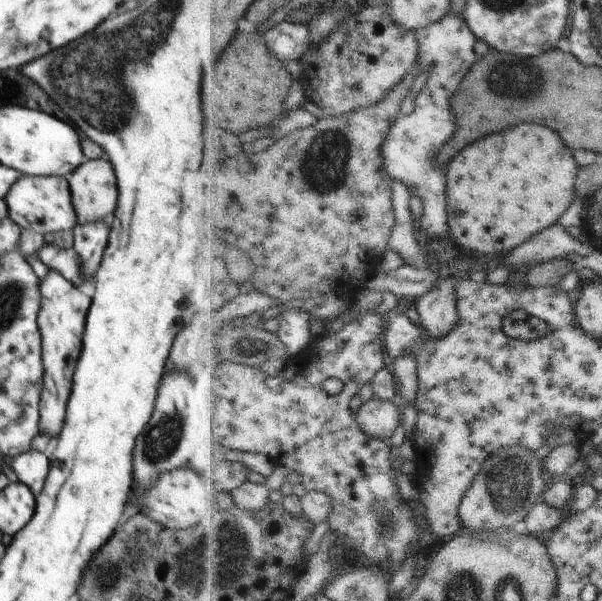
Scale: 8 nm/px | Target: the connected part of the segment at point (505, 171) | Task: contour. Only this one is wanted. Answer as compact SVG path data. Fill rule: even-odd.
M517 125L517 129L477 141L452 159L446 172L450 227L455 241L462 247L487 255L507 255L519 249L529 239L561 221L571 209L576 200L576 179L580 176L580 168L573 149L569 149L561 135L549 127Z

